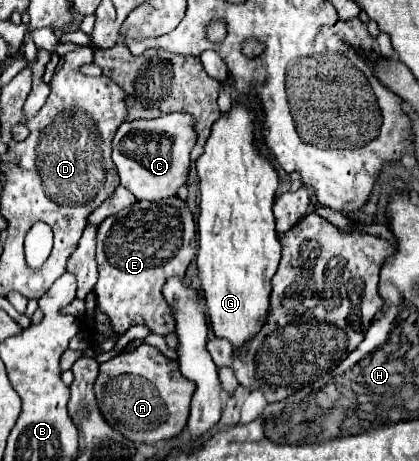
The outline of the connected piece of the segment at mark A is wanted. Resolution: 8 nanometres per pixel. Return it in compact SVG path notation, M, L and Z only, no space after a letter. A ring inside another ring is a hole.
M144 342L134 352L122 352L108 362L102 362L94 382L96 404L104 420L128 440L146 444L170 440L184 430L192 394L194 382L178 372L178 364Z

